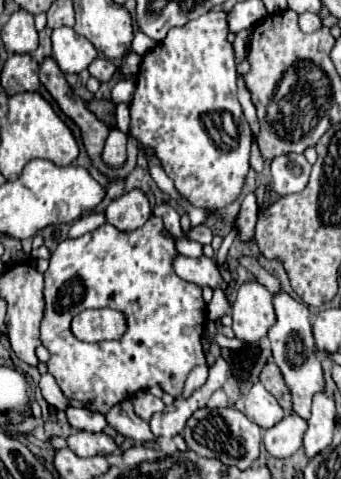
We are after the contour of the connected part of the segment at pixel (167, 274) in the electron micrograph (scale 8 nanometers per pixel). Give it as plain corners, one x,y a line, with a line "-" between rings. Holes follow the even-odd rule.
151,216
141,228
133,232
121,232
105,222
93,232
59,242
45,272
45,316
41,322
41,342
51,354
47,368
67,398
91,402
93,410
107,414
109,406
131,398
139,390
147,390
155,384
159,384
167,394
175,398
181,396
187,374
195,366
205,364
201,334
205,330
207,312
201,298
201,288
181,280
175,274
175,258
175,242
165,236
165,226
157,216
-
87,308
113,308
123,312
127,320
127,332
113,342
79,342
71,334
69,324
73,316

